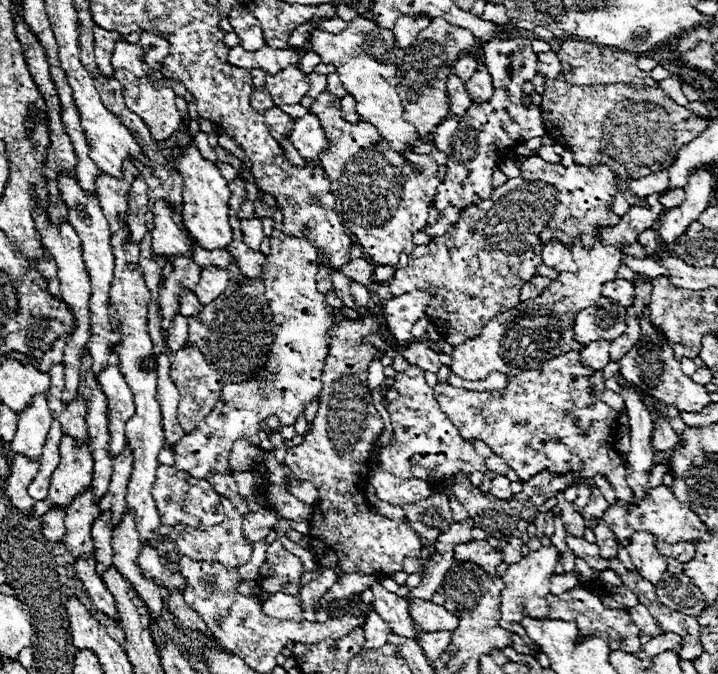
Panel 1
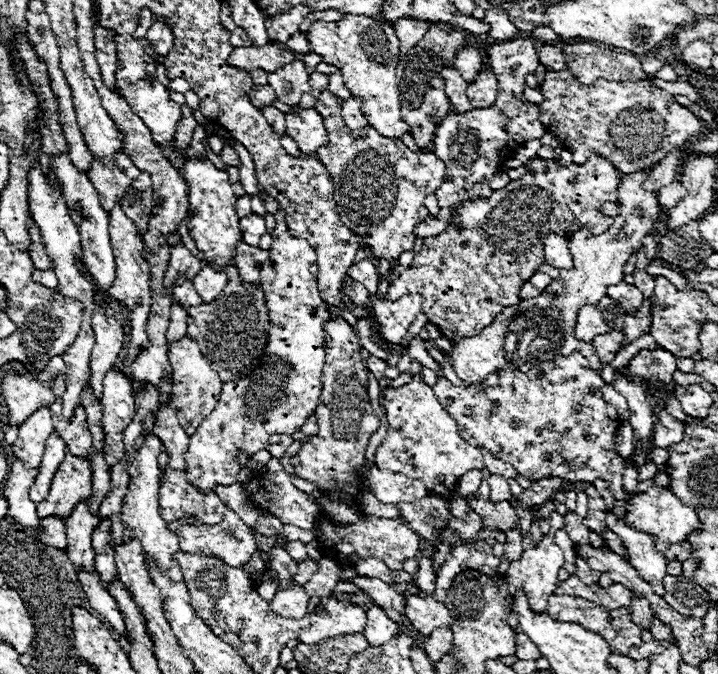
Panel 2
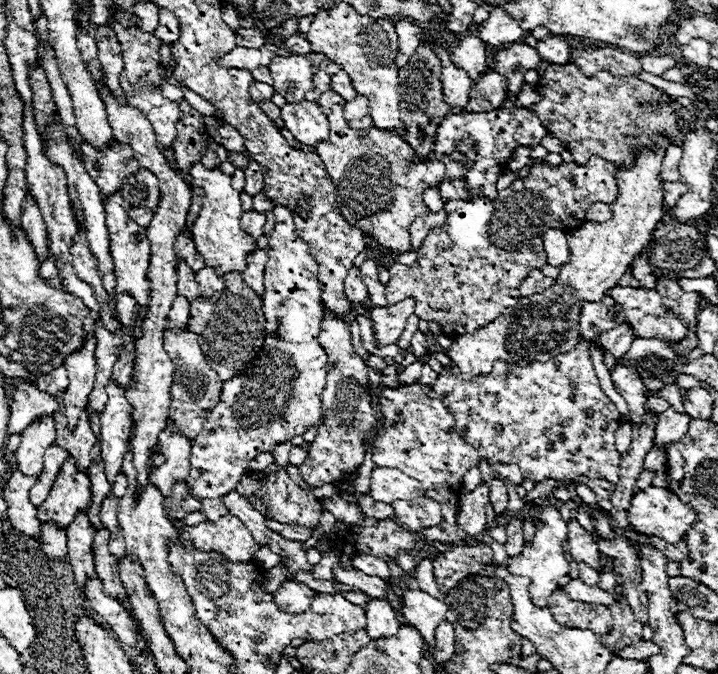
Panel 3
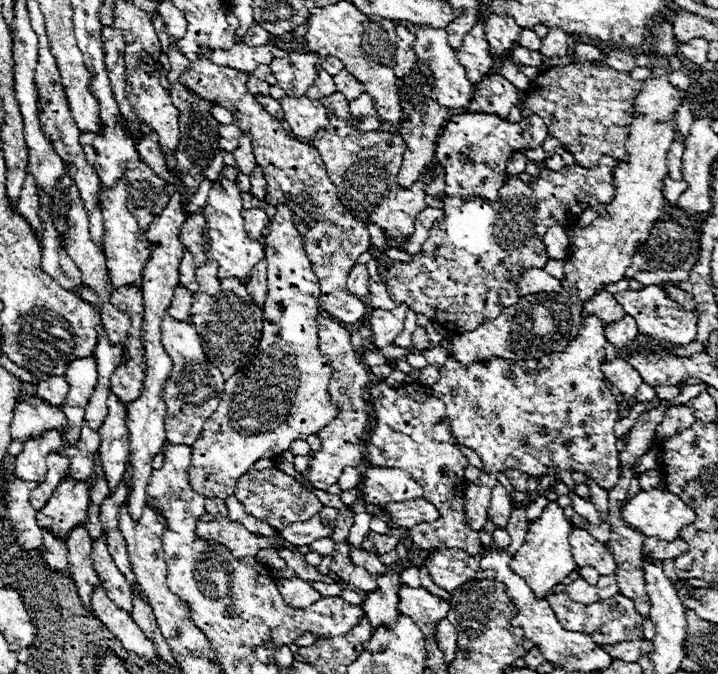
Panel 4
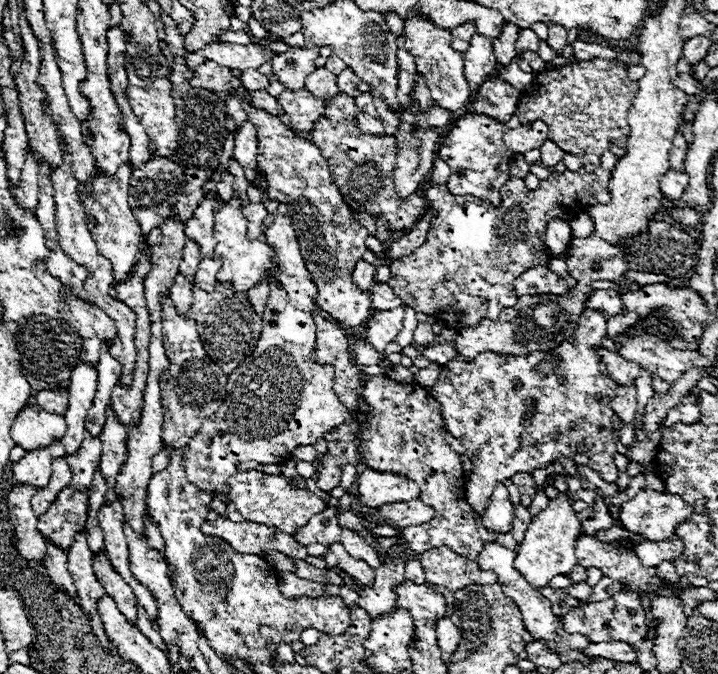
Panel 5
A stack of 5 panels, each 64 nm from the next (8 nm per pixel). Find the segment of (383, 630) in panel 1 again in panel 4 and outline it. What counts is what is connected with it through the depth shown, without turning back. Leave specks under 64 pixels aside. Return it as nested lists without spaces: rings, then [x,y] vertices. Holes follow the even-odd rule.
[[[394,566],[388,574],[380,576],[380,586],[374,592],[368,592],[364,602],[362,602],[362,610],[370,620],[372,628],[378,628],[380,624],[392,624],[392,620],[396,620],[398,612],[398,588],[402,586],[400,574],[398,574],[398,566]]]

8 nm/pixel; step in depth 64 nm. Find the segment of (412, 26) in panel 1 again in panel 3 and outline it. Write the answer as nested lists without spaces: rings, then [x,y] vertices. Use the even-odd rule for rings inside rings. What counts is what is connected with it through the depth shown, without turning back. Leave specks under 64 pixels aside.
[[[398,20],[396,22],[396,32],[398,32],[398,56],[396,64],[398,68],[406,66],[416,52],[420,40],[424,38],[424,28],[412,24],[410,20]]]

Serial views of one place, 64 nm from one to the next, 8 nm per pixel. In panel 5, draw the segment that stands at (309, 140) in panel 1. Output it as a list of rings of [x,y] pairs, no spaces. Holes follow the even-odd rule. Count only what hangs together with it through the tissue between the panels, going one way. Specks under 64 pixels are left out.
[[[284,88],[284,92],[276,100],[290,116],[290,128],[296,132],[312,132],[316,120],[324,116],[326,110],[326,102],[310,94],[306,88],[300,88],[298,92]]]

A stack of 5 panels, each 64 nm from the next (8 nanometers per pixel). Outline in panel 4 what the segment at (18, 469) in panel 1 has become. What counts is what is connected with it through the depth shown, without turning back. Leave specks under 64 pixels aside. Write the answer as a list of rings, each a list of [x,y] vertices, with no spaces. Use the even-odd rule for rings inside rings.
[[[12,480],[6,488],[6,508],[8,520],[14,534],[24,550],[42,550],[42,530],[36,524],[36,510],[30,506],[30,494],[38,484],[28,484],[22,480]]]

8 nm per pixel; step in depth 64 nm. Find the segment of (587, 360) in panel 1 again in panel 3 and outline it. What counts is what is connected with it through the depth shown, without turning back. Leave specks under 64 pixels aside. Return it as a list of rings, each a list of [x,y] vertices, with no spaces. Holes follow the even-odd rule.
[[[622,322],[620,326],[608,330],[608,332],[602,332],[600,334],[600,344],[602,344],[602,350],[610,350],[616,358],[620,358],[622,354],[626,354],[630,350],[630,344],[634,342],[634,332],[630,330],[630,324],[628,322]]]

